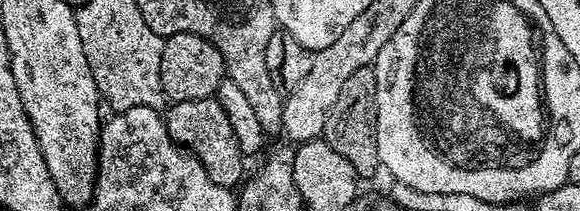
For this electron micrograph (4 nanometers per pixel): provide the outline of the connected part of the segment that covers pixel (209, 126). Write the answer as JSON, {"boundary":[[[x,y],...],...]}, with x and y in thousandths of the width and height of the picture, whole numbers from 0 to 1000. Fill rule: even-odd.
{"boundary":[[[376,469],[305,474],[293,507],[286,517],[284,564],[291,635],[303,682],[336,735],[347,787],[353,787],[360,844],[374,863],[374,882],[410,896],[422,853],[422,744],[416,692],[409,682],[409,635],[402,635],[402,597],[395,597],[395,559],[388,545],[388,521],[381,521]]]}

